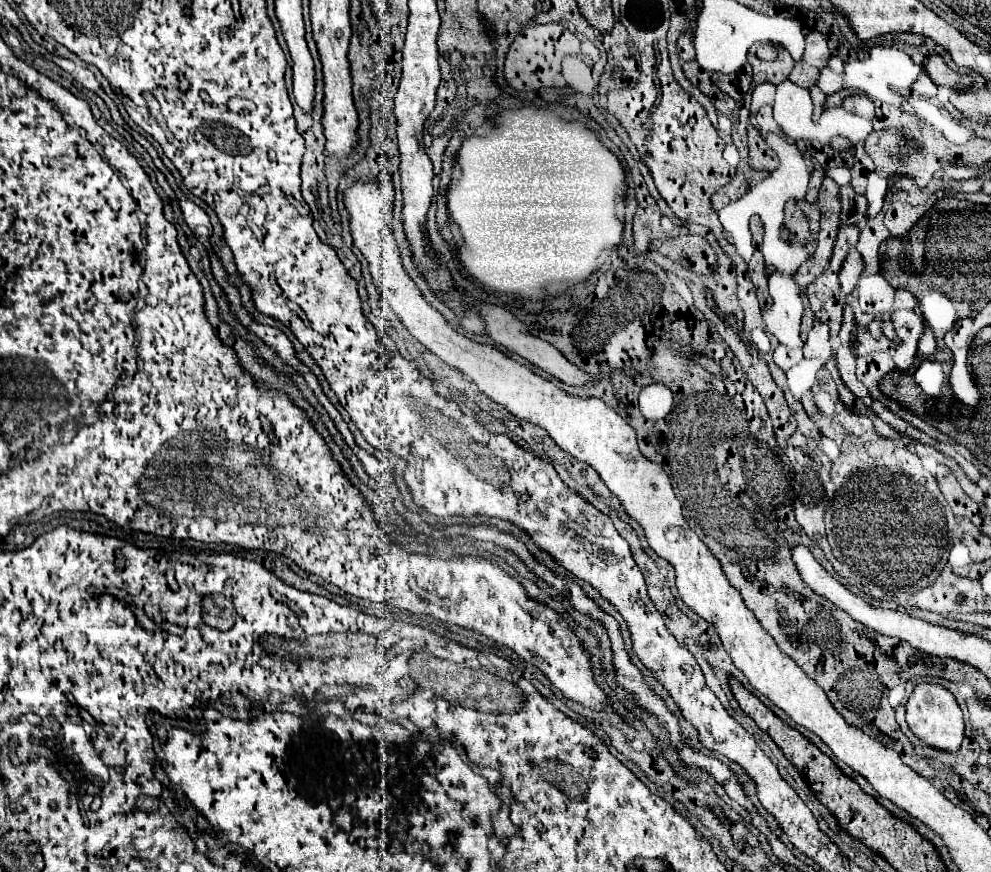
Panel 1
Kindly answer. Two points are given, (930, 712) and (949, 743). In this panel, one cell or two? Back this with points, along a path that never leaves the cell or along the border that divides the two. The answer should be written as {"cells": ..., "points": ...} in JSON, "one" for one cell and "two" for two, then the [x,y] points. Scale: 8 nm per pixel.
{"cells":"one","points":[[938,730]]}

